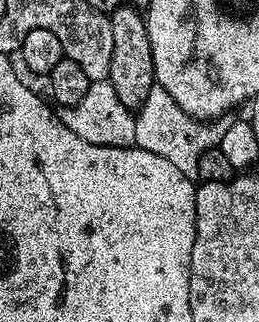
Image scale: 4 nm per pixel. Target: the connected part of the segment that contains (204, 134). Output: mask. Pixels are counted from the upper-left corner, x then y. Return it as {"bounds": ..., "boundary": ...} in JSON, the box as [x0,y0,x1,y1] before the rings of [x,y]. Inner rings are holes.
{"bounds":[134,83,231,181],"boundary":[[[159,83],[149,90],[145,103],[136,111],[135,122],[134,145],[157,156],[164,156],[169,164],[176,165],[191,181],[199,178],[202,154],[218,147],[231,123],[225,116],[209,121],[191,117]]]}

